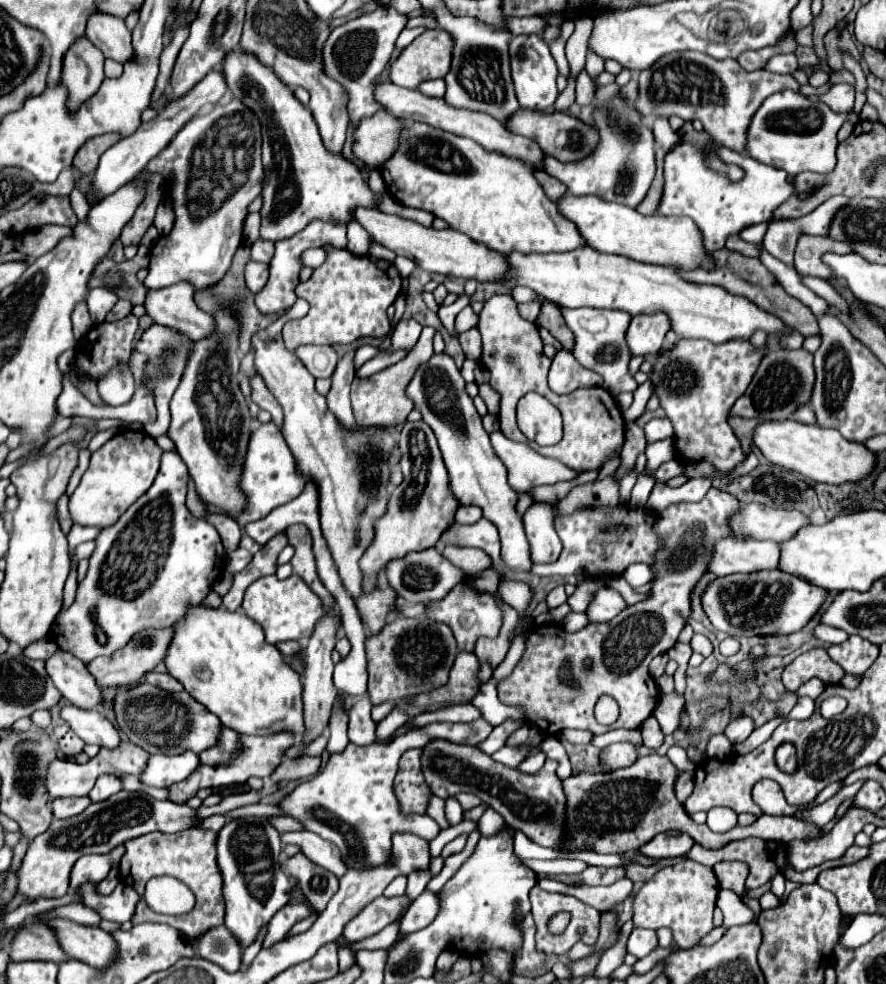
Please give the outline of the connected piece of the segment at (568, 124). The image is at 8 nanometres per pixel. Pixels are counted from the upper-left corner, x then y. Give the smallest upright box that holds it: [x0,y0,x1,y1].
[508,109,600,163]

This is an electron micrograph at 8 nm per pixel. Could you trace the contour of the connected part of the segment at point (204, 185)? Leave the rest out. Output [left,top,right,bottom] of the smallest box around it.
[144,99,264,291]

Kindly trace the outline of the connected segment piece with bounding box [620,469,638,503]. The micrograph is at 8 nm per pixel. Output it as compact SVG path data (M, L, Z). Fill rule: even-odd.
M632 469L632 471L620 481L620 503L630 501L630 491L632 491L632 487L634 487L634 483L636 483L636 477L638 477L638 473Z

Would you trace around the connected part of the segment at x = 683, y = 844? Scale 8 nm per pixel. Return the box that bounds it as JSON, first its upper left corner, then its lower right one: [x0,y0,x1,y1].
[640,833,694,859]

